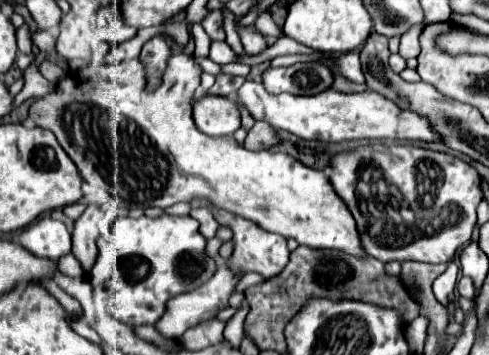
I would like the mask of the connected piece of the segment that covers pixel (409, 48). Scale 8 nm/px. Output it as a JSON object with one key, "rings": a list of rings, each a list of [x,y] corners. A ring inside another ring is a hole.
{"rings":[[[408,30],[404,36],[400,38],[399,54],[404,59],[416,58],[420,54],[420,44],[418,44],[418,36],[420,30]]]}

